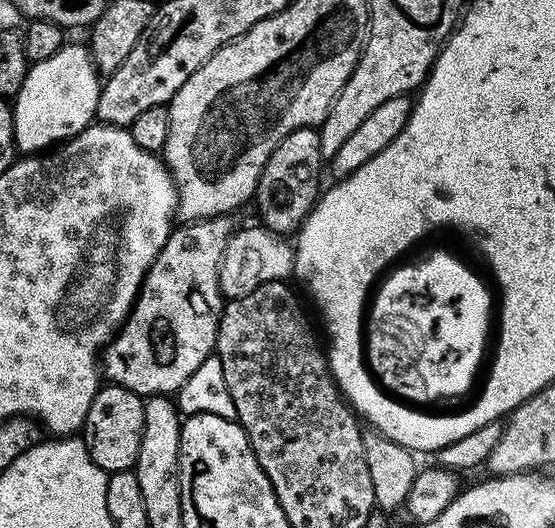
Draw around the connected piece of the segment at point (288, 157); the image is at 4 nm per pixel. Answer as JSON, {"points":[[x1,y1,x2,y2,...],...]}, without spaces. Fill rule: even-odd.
{"points":[[303,127,290,133,278,145,278,149,270,153,254,196,256,211,260,214,259,222,269,231,288,237,307,219,322,191,320,163,322,164,320,133,311,127]]}

